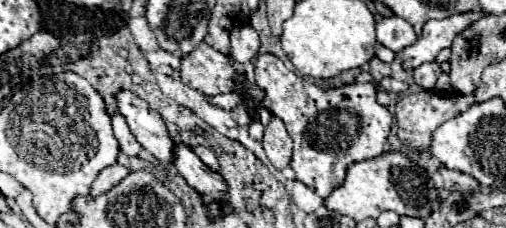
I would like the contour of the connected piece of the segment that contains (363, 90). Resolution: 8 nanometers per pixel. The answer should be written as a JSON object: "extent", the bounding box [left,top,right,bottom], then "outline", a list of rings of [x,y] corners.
{"extent":[255,54,393,198],"outline":[[[273,54],[257,56],[255,78],[257,78],[257,86],[261,90],[265,90],[265,98],[261,104],[273,116],[277,116],[285,122],[287,132],[293,138],[291,168],[295,170],[295,180],[313,188],[321,198],[327,198],[331,194],[331,190],[339,188],[345,182],[345,172],[351,164],[361,162],[361,160],[369,160],[369,158],[377,158],[385,152],[385,142],[387,142],[387,136],[389,136],[389,130],[393,124],[393,116],[389,114],[389,110],[385,106],[377,104],[375,84],[371,84],[371,82],[367,82],[367,84],[345,84],[341,88],[321,90],[313,82],[307,82],[305,78],[291,72]]]}

